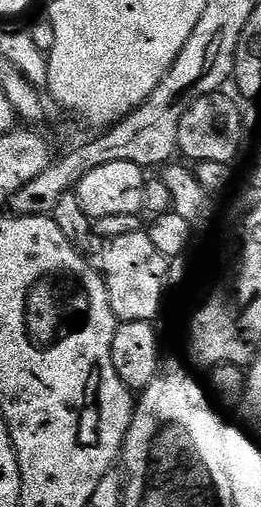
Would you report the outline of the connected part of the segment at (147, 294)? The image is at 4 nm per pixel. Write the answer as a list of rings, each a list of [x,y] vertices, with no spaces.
[[[145,229],[128,232],[128,236],[116,236],[103,246],[106,247],[102,250],[100,273],[106,282],[108,304],[119,323],[154,322],[162,312],[170,262],[153,247]]]

